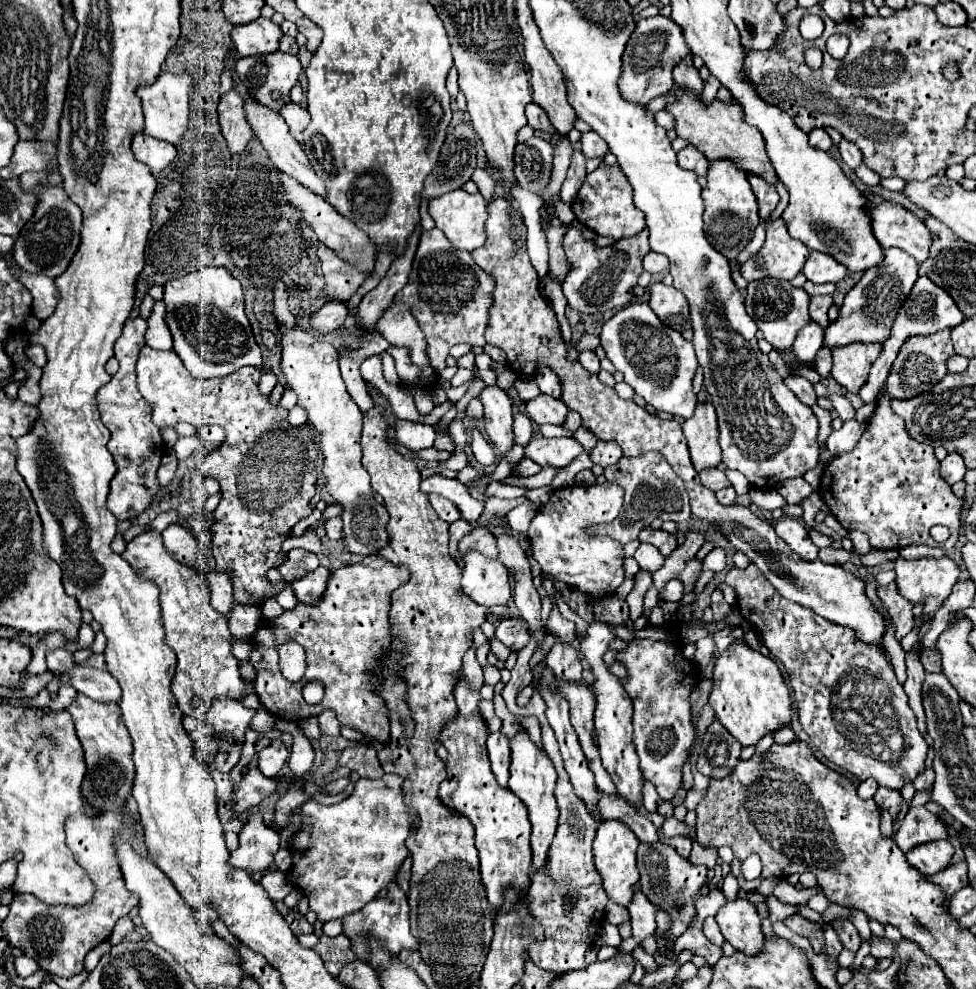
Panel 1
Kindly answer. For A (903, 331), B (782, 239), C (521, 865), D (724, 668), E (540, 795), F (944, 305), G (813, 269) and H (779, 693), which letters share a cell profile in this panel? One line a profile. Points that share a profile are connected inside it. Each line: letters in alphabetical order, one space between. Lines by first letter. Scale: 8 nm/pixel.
A F
B
C
D H
E
G

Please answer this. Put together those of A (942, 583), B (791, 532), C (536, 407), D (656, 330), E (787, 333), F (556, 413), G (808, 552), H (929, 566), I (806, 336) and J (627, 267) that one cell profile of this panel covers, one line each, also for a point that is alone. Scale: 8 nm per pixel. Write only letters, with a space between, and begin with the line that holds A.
A H
B G
C F
D
E
I
J

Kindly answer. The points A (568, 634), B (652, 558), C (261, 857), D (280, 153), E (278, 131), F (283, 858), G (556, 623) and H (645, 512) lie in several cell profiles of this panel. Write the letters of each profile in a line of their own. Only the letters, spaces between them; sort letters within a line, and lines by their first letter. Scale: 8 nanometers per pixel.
A G
B
C
D E
F
H

